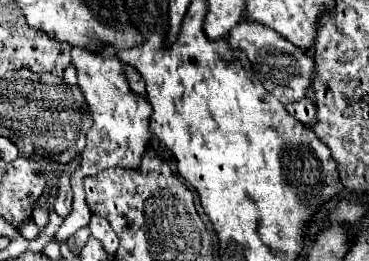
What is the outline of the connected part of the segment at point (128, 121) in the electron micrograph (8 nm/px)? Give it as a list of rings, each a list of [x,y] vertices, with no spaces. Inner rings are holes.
[[[73,48],[71,50],[73,64],[77,68],[77,84],[87,100],[87,106],[93,116],[93,126],[87,134],[87,146],[81,152],[83,162],[81,166],[71,174],[71,186],[73,186],[73,208],[65,216],[61,228],[55,234],[55,240],[67,240],[71,234],[75,234],[79,228],[89,224],[91,212],[85,204],[83,196],[83,178],[97,174],[107,168],[139,168],[143,152],[151,148],[151,132],[149,132],[149,118],[151,118],[151,104],[145,96],[137,96],[131,92],[127,80],[123,78],[123,62],[115,56],[115,50],[103,48],[101,52],[89,52],[85,48]]]

